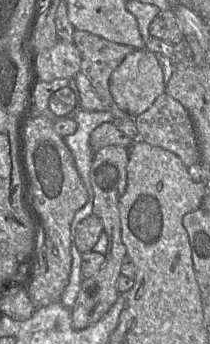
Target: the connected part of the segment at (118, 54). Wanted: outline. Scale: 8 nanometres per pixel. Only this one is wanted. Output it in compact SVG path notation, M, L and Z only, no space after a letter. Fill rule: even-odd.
M77 29L73 32L73 40L81 55L80 71L95 89L104 110L110 112L115 119L134 119L135 117L128 115L117 106L109 90L112 72L134 48Z

